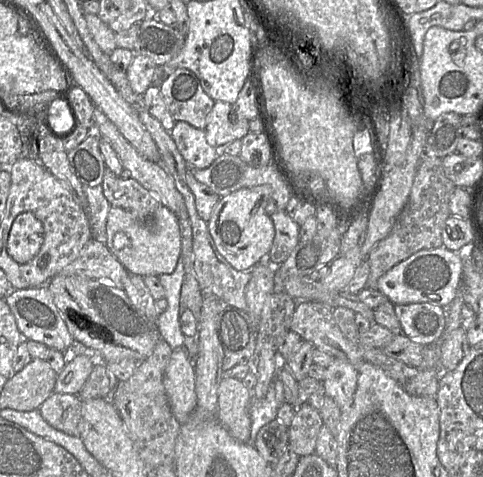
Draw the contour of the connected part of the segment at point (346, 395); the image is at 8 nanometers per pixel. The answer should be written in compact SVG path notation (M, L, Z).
M334 358L326 368L325 379L322 384L326 395L331 397L342 410L351 405L357 380L357 367L343 359Z

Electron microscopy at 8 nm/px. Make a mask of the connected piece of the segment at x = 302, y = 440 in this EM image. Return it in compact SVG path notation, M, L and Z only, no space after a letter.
M308 403L297 407L288 427L291 450L300 457L315 453L316 440L322 425L318 410Z

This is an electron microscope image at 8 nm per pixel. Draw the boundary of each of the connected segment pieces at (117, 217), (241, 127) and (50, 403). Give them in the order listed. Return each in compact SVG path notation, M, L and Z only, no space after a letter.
M160 205L151 218L138 220L128 210L111 207L107 217L107 247L121 264L140 276L170 274L174 272L181 256L181 231L178 216Z
M215 101L207 117L204 130L208 143L215 148L222 147L234 140L242 139L250 132L249 121L243 118L237 118L236 122L231 121L231 109L232 104Z
M53 392L39 407L42 417L55 429L79 437L82 421L78 395Z

